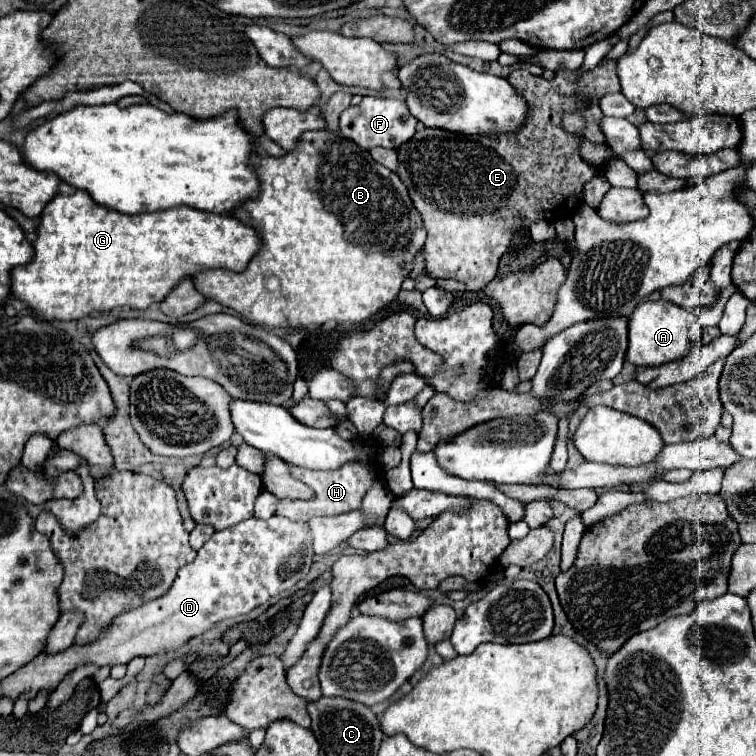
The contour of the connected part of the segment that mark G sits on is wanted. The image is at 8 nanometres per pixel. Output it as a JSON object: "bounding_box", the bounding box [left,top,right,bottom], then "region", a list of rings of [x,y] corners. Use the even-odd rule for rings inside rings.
{"bounding_box":[10,191,260,321],"region":[[[76,191],[72,195],[56,195],[44,207],[32,247],[32,261],[10,271],[10,293],[44,321],[72,321],[86,317],[94,309],[112,311],[114,307],[124,305],[132,309],[146,309],[152,303],[160,303],[180,279],[192,277],[204,269],[224,267],[244,271],[252,255],[260,249],[260,237],[252,227],[230,215],[208,213],[194,207],[124,215],[96,205],[88,193]]]}

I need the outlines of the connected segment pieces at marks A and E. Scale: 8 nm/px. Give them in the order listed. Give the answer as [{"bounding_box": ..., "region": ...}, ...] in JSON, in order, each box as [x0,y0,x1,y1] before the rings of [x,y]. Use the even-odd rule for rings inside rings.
[{"bounding_box":[626,299,703,367],"region":[[[658,299],[658,301],[644,301],[640,303],[632,317],[628,319],[628,351],[626,361],[630,361],[636,367],[648,367],[648,365],[662,365],[668,361],[676,361],[684,357],[696,343],[700,343],[700,333],[703,326],[698,323],[694,313]]]},{"bounding_box":[396,59,620,291],"region":[[[604,59],[600,65],[596,65],[594,69],[590,71],[570,71],[570,69],[556,69],[556,75],[554,79],[544,79],[544,77],[536,77],[532,75],[530,71],[524,71],[524,69],[514,69],[508,77],[508,83],[512,87],[516,87],[516,93],[528,103],[528,115],[526,115],[526,121],[522,123],[522,127],[518,127],[518,131],[512,131],[512,133],[498,133],[498,135],[464,135],[464,133],[454,133],[454,131],[446,131],[446,129],[432,129],[432,127],[422,127],[416,131],[416,135],[406,141],[404,145],[398,147],[398,171],[396,175],[402,179],[402,183],[408,187],[410,191],[410,199],[414,203],[414,207],[418,209],[420,217],[422,217],[422,225],[426,229],[426,243],[422,247],[422,255],[424,255],[424,265],[426,265],[426,273],[434,279],[456,279],[460,283],[464,283],[468,287],[468,291],[480,291],[488,281],[494,279],[496,275],[496,269],[498,269],[498,259],[506,253],[508,247],[516,247],[520,243],[520,239],[514,239],[514,235],[522,229],[522,227],[528,227],[530,223],[534,221],[540,221],[540,219],[546,219],[546,221],[556,221],[560,217],[566,217],[568,213],[574,215],[576,209],[580,207],[582,203],[582,189],[584,189],[584,183],[588,179],[592,179],[592,175],[598,173],[596,167],[590,167],[588,163],[584,163],[578,155],[578,135],[586,137],[588,141],[592,143],[604,143],[604,135],[600,131],[600,119],[602,119],[602,111],[598,107],[598,99],[606,93],[612,93],[612,91],[620,91],[620,81],[618,81],[618,73],[616,73],[616,59]],[[564,113],[580,113],[584,117],[584,129],[582,133],[568,133],[564,127],[562,127],[562,117]]]}]

